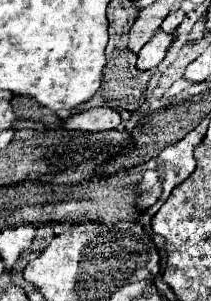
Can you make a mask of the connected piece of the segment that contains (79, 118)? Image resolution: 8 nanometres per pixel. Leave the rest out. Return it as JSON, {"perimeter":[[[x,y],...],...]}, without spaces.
{"perimeter":[[[98,106],[84,110],[80,114],[74,114],[66,120],[62,120],[64,128],[72,130],[86,130],[86,132],[102,132],[102,130],[112,130],[120,124],[120,114],[114,108],[108,106]]]}

